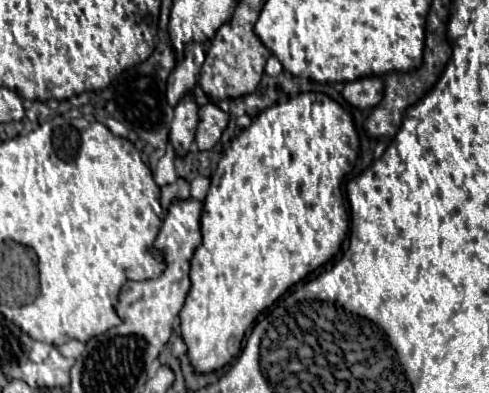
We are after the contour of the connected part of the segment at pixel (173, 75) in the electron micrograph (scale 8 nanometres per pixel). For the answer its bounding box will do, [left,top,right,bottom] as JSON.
[166,42,208,106]

